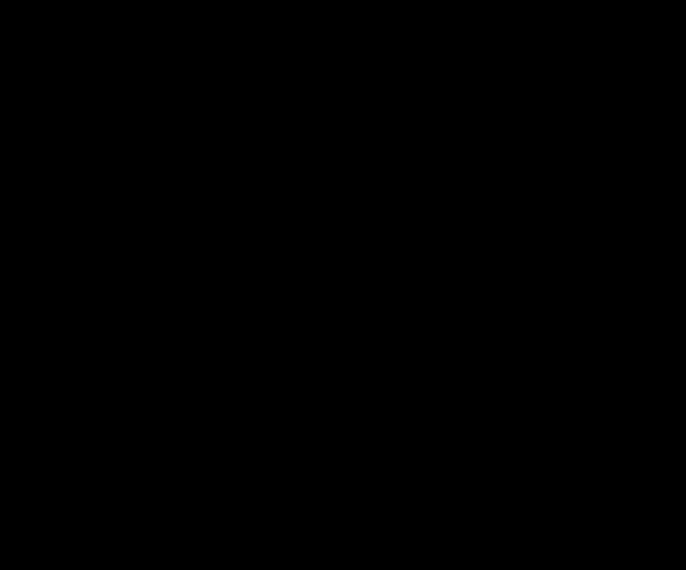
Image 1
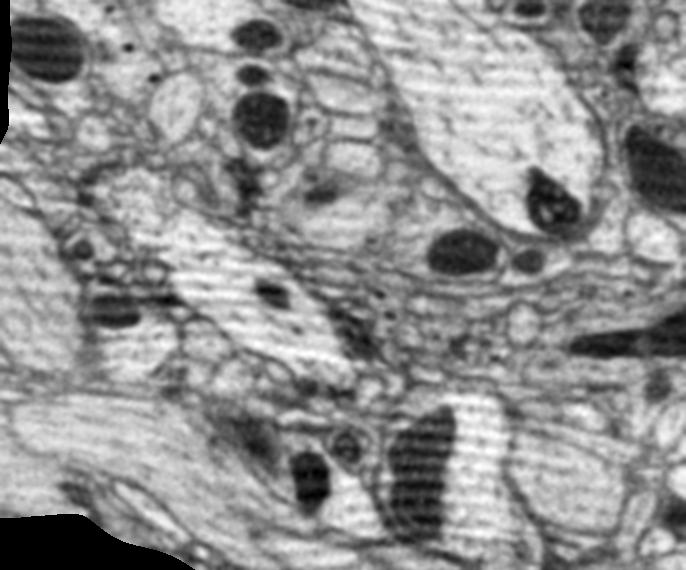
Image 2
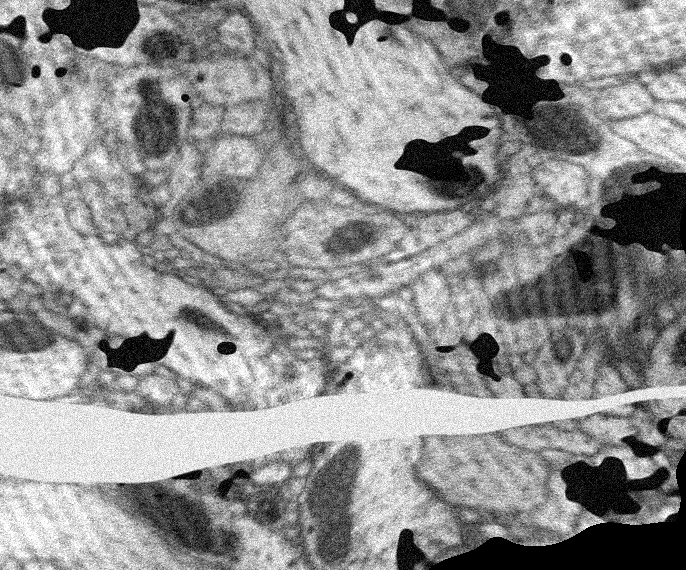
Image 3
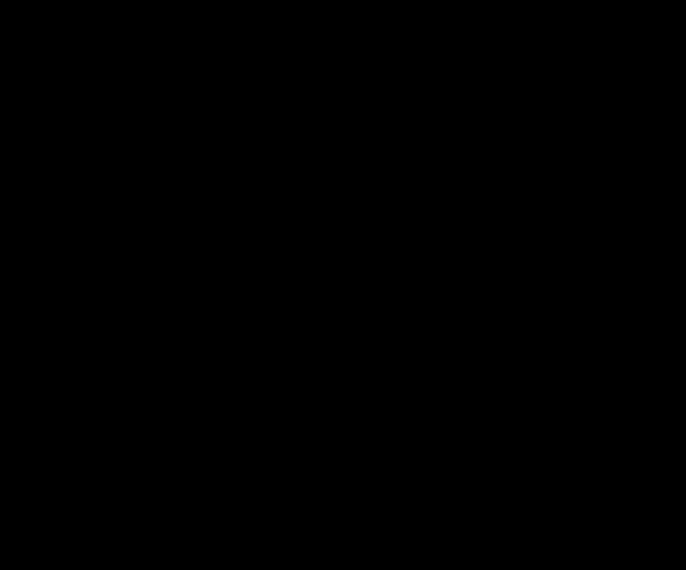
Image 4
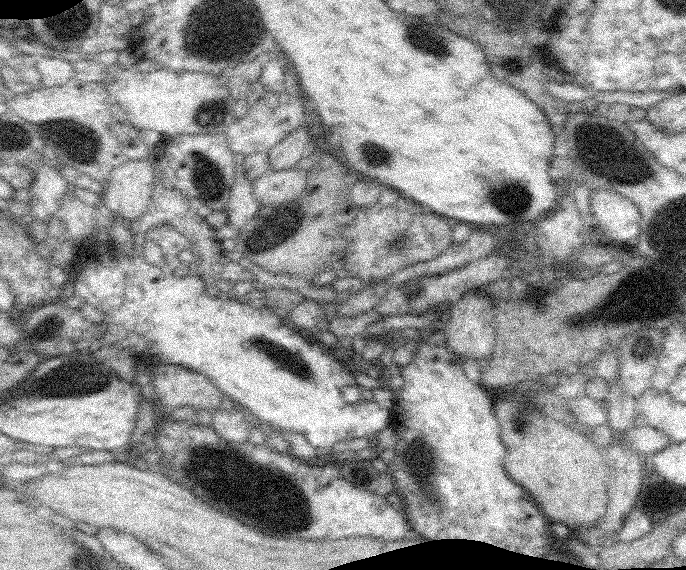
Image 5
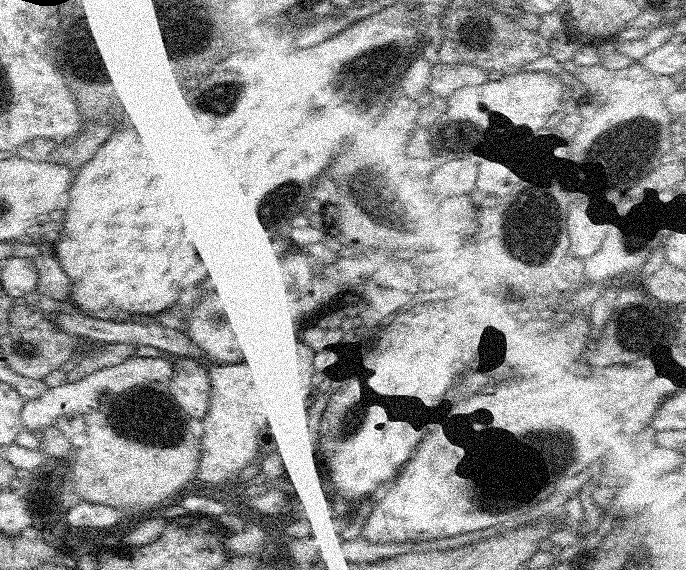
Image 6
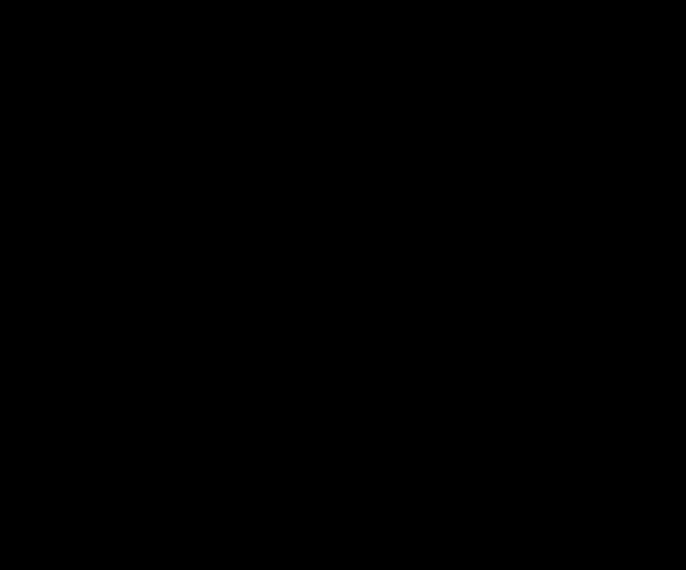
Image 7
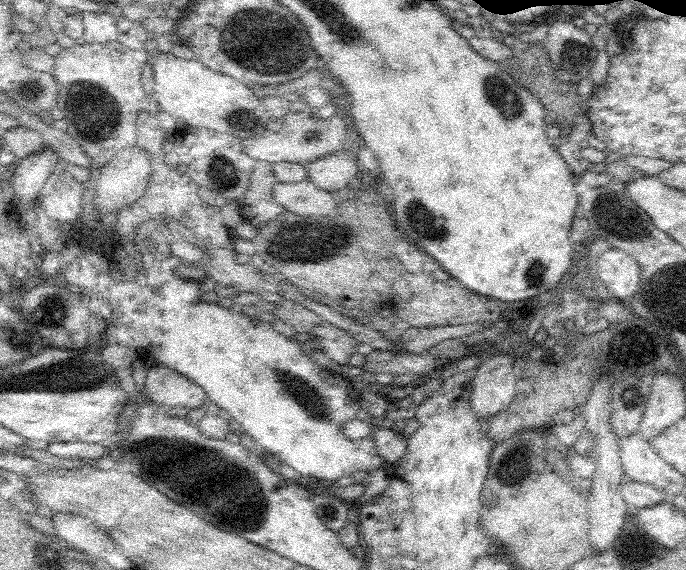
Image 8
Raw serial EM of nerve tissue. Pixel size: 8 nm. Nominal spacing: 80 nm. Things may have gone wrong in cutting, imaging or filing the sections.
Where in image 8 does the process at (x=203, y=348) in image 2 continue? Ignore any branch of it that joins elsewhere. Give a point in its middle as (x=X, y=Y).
(x=169, y=390)

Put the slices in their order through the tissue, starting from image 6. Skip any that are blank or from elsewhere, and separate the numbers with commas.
6, 8, 5, 3, 2

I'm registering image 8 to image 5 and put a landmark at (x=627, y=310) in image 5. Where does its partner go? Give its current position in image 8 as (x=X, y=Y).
(x=618, y=365)

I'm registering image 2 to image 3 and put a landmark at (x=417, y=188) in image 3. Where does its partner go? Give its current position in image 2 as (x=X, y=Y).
(x=524, y=216)

